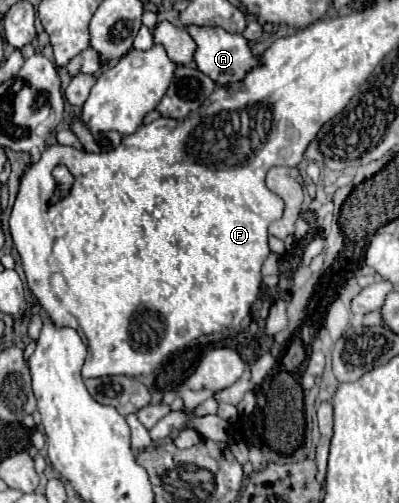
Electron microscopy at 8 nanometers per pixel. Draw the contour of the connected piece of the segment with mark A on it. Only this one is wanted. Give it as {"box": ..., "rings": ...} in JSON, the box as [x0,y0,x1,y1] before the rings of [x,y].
{"box":[186,26,260,88],"rings":[[[190,26],[186,30],[192,36],[192,40],[196,42],[194,62],[196,62],[198,70],[202,74],[210,76],[218,88],[242,82],[246,72],[250,72],[250,68],[256,68],[260,64],[260,56],[252,52],[250,42],[242,34],[230,34],[222,28],[196,28],[196,26]]]}

